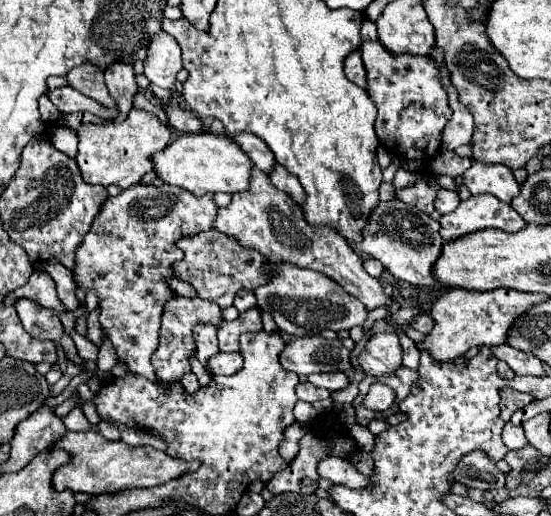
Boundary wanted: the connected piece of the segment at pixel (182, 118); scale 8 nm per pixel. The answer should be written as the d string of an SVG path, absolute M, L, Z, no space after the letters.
M167 105L165 113L169 117L169 125L183 131L183 133L197 133L201 131L201 119L197 115L193 115L191 111L185 111L177 105Z

